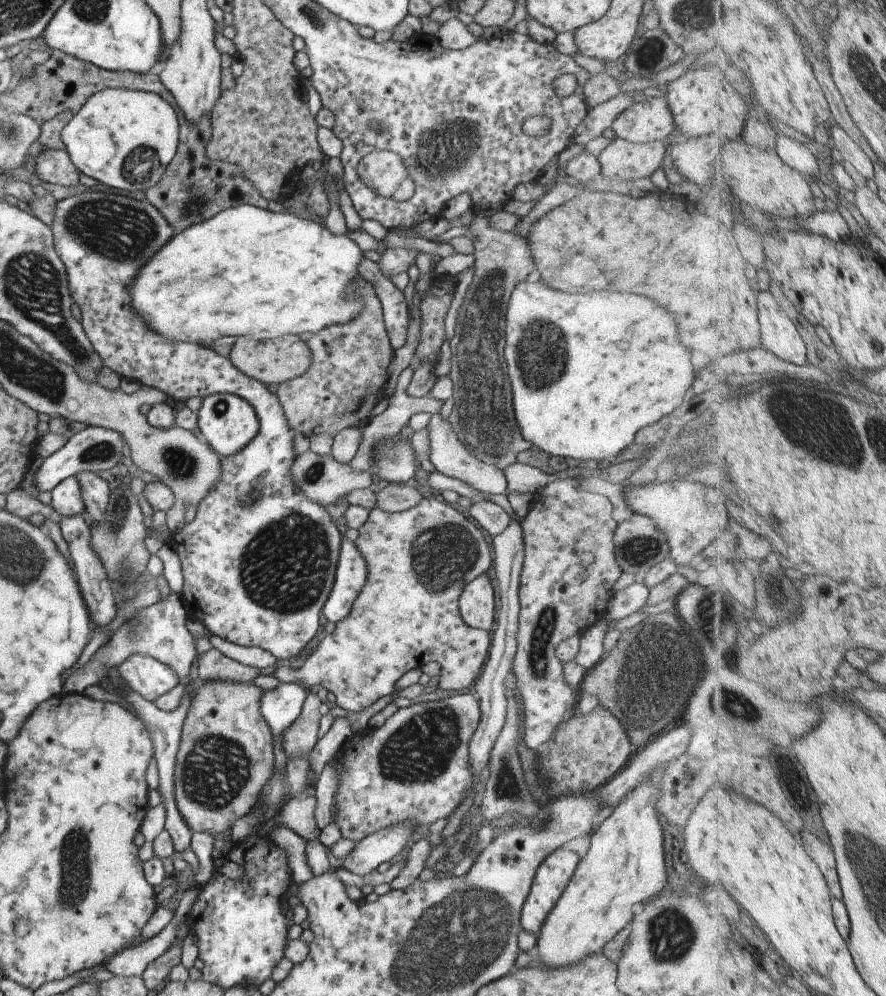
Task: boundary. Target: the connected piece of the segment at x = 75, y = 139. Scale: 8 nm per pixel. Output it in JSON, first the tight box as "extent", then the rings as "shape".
{"extent":[60,89,182,192],"shape":[[[103,89],[87,98],[83,106],[72,114],[60,132],[60,139],[71,164],[81,174],[115,190],[143,192],[161,178],[165,167],[175,156],[181,134],[182,126],[178,124],[175,109],[158,94],[139,89]]]}

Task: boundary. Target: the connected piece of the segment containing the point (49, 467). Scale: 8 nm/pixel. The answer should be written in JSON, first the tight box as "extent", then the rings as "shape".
{"extent":[34,425,127,492],"shape":[[[87,425],[83,430],[72,434],[67,441],[51,454],[42,459],[40,467],[36,470],[34,476],[34,485],[40,492],[51,490],[57,486],[65,477],[71,477],[79,471],[109,470],[112,466],[121,461],[127,460],[127,452],[122,436],[114,430]]]}

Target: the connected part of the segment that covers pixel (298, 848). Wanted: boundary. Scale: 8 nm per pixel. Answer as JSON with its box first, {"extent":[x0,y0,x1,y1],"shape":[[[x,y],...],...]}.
{"extent":[269,825,312,883],"shape":[[[279,825],[273,829],[269,834],[269,838],[277,844],[278,848],[286,852],[287,867],[291,872],[291,881],[300,883],[312,877],[303,854],[306,844],[304,838],[298,836],[284,825]]]}

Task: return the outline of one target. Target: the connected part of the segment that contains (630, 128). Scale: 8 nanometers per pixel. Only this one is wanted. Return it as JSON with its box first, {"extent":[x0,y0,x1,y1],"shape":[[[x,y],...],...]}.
{"extent":[609,97,673,143],"shape":[[[665,97],[633,102],[609,123],[615,138],[632,143],[663,142],[673,130],[673,118]]]}

